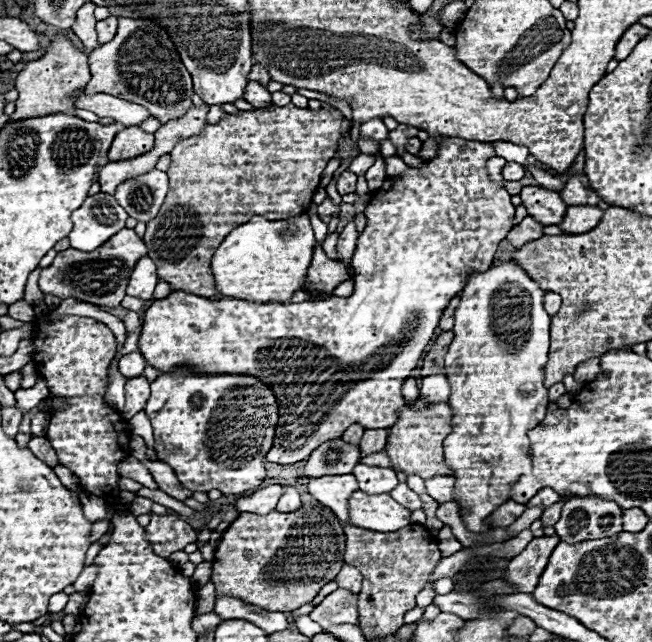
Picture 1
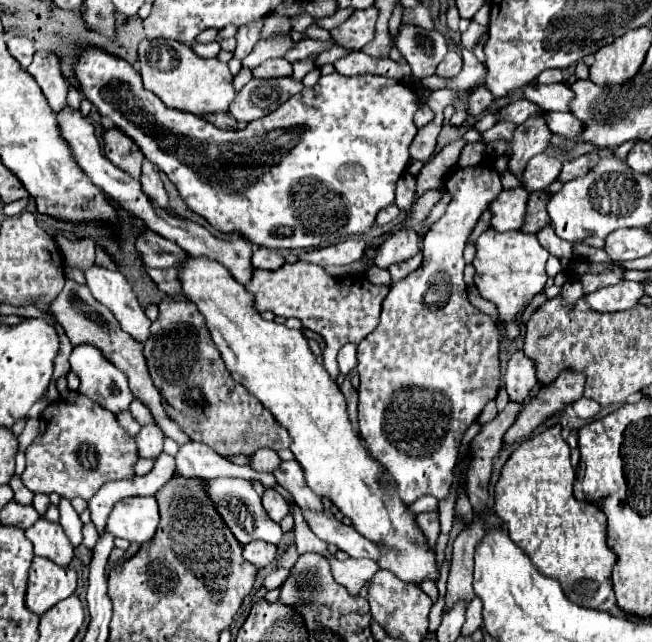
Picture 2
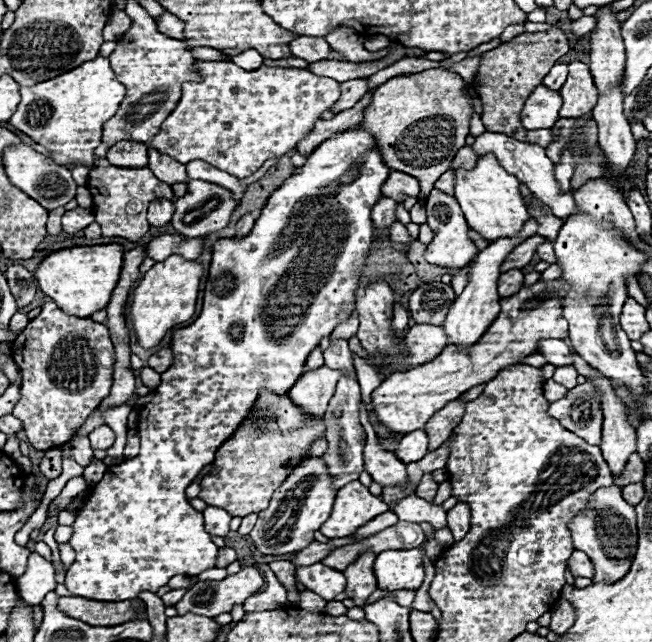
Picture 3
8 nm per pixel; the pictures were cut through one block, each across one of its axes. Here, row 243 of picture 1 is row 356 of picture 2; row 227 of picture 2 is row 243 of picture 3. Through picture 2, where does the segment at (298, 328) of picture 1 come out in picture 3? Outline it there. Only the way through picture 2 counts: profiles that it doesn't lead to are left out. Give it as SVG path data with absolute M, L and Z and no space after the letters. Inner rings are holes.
M434 188L430 192L430 196L426 198L426 214L428 214L428 226L434 232L434 240L432 240L432 244L428 244L428 250L426 250L426 260L430 264L438 264L438 266L446 266L446 268L464 268L466 264L470 264L472 258L478 254L478 248L468 238L470 228L462 216L462 210L460 210L456 198Z

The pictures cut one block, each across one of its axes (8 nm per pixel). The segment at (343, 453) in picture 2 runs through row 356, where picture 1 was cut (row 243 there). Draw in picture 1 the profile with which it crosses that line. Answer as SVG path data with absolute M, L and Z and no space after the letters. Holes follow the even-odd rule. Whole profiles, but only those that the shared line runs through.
M308 214L288 220L266 220L254 216L250 222L236 226L212 256L216 288L226 298L250 302L288 302L300 290L312 260L314 232Z

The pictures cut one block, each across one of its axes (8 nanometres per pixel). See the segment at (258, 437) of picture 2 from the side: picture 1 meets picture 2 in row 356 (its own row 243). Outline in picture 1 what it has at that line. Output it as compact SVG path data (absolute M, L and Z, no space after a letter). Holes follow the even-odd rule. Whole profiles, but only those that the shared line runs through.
M294 104L288 106L266 106L266 108L256 108L256 110L246 110L246 112L238 112L238 114L226 114L218 124L208 124L198 136L190 136L182 142L178 142L174 146L174 150L170 152L172 156L172 164L168 168L168 180L170 180L170 190L166 194L166 200L158 212L158 216L154 220L148 222L146 234L144 234L144 244L148 246L148 256L154 260L156 268L158 268L158 278L166 280L170 284L170 290L184 290L190 294L198 294L202 298L224 298L214 284L214 276L210 270L210 260L218 248L218 244L222 244L222 240L232 232L234 226L248 222L252 216L264 216L266 220L286 220L286 218L294 218L300 216L308 210L308 206L312 204L312 196L320 184L320 174L326 168L326 164L332 160L332 156L336 154L336 144L340 138L340 128L342 128L342 120L344 116L338 110L324 110L320 108L318 112L312 112L308 108L296 108Z

